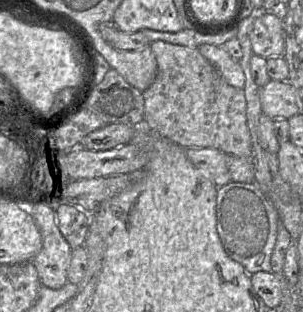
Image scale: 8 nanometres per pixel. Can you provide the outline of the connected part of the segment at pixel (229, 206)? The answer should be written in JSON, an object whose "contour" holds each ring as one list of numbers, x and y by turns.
{"contour":[[230,181,217,188,216,226,226,254,240,263,249,274,272,272,271,255,280,219,274,205,256,183]]}

